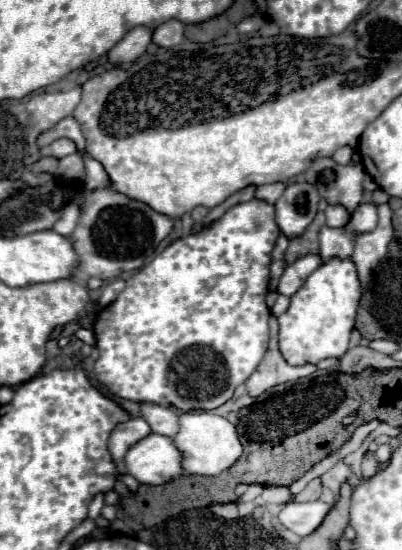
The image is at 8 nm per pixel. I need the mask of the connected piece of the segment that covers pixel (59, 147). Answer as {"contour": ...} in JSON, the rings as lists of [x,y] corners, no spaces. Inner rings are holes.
{"contour":[[[59,138],[59,140],[55,140],[55,142],[49,144],[47,152],[49,152],[53,158],[65,158],[65,156],[77,152],[77,148],[75,148],[75,144],[73,144],[71,140],[67,140],[67,138]]]}

